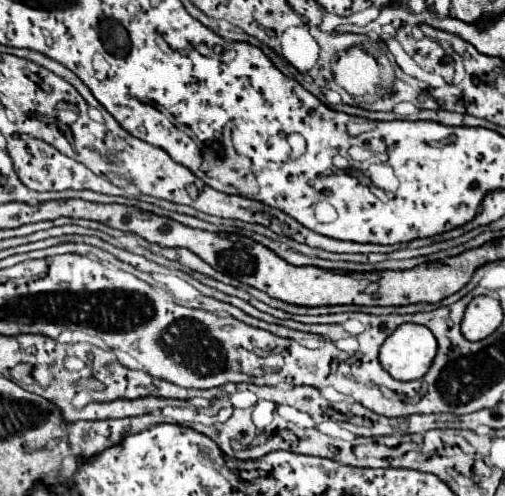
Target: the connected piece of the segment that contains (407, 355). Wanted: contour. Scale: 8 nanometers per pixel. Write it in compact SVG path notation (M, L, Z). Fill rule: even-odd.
M401 324L379 350L381 366L395 380L423 378L437 354L437 340L427 326Z

